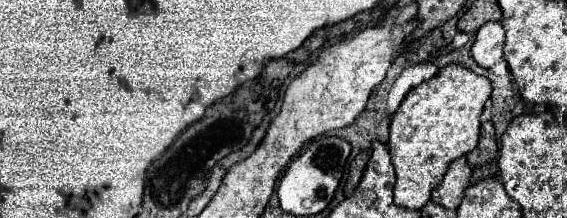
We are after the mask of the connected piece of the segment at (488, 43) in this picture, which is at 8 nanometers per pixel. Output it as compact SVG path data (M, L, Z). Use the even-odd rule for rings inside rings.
M485 23L479 27L475 35L475 43L471 47L473 59L491 69L495 63L503 61L503 45L505 45L505 29L501 23Z

